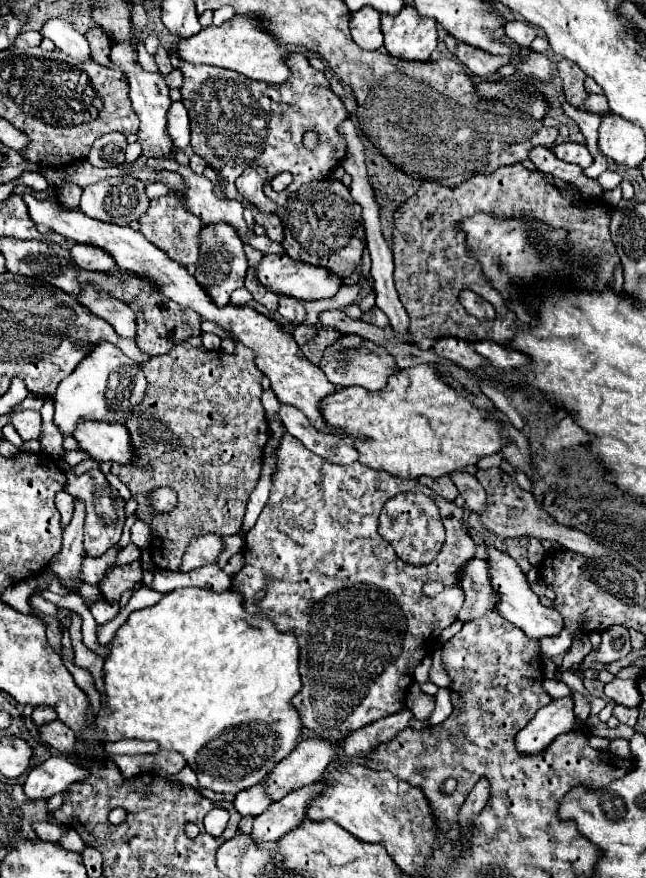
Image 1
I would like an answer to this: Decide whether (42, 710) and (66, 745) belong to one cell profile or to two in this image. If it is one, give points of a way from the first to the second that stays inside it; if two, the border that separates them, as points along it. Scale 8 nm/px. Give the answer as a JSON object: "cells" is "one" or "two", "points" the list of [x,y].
{"cells":"two","points":[[36,728],[41,728],[43,725],[45,725],[45,723],[50,723],[57,720]]}

